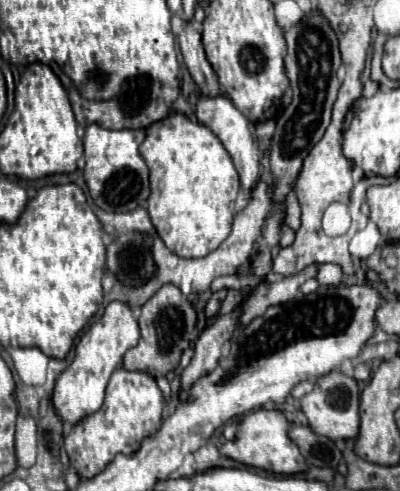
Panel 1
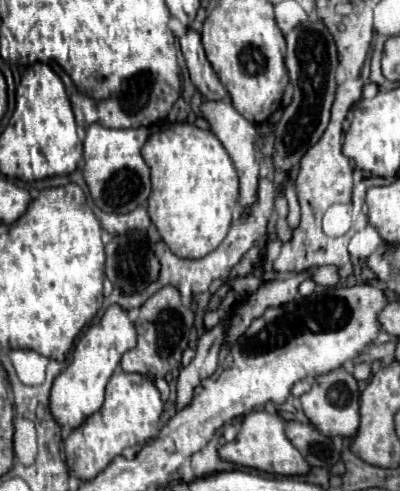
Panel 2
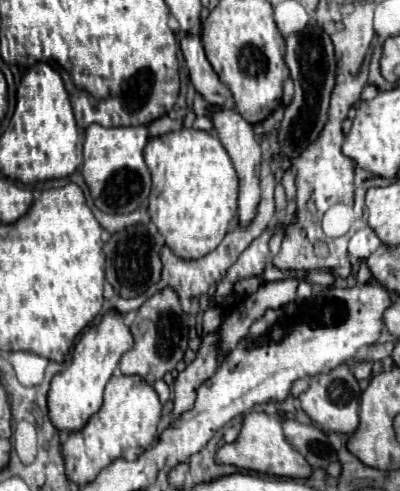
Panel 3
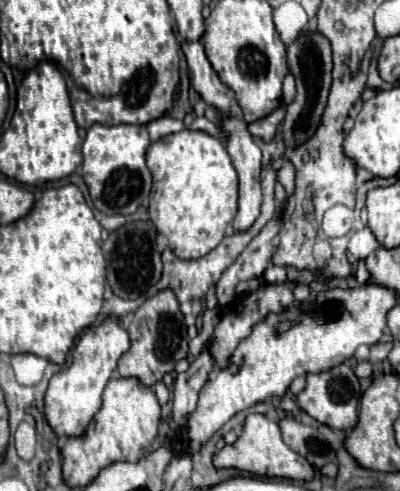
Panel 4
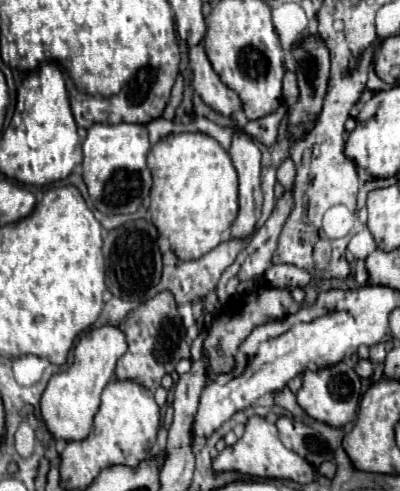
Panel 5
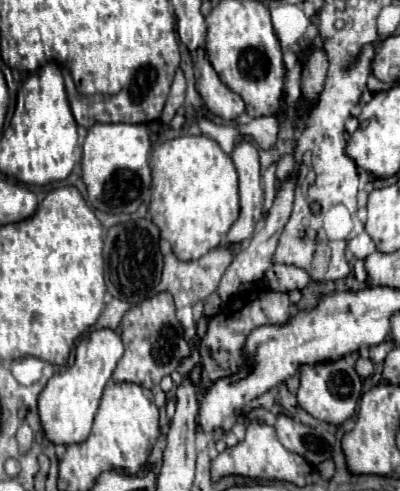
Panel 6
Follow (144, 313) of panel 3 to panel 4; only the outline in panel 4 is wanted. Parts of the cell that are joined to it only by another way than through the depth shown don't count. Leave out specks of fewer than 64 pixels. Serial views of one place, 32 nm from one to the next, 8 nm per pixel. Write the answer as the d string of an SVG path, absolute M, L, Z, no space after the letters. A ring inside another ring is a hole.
M166 288L152 298L148 298L136 312L134 320L128 326L128 334L132 340L130 350L120 358L118 362L118 374L120 376L136 376L142 384L154 386L166 372L172 372L176 362L186 358L188 354L188 332L184 314L180 312L176 294Z

